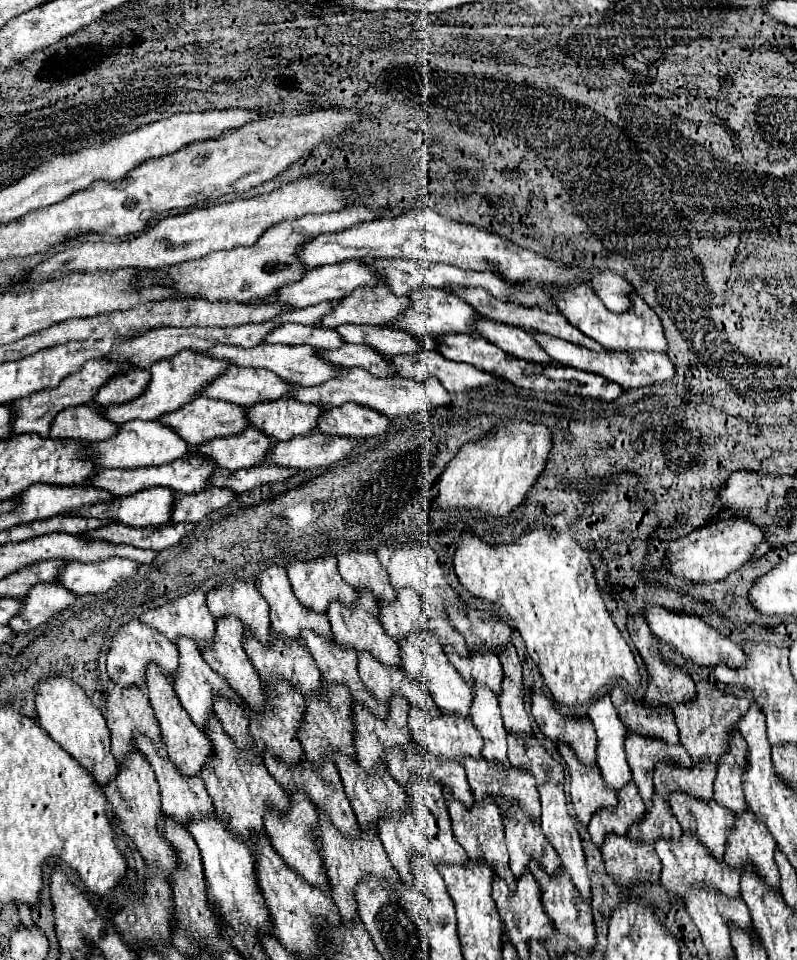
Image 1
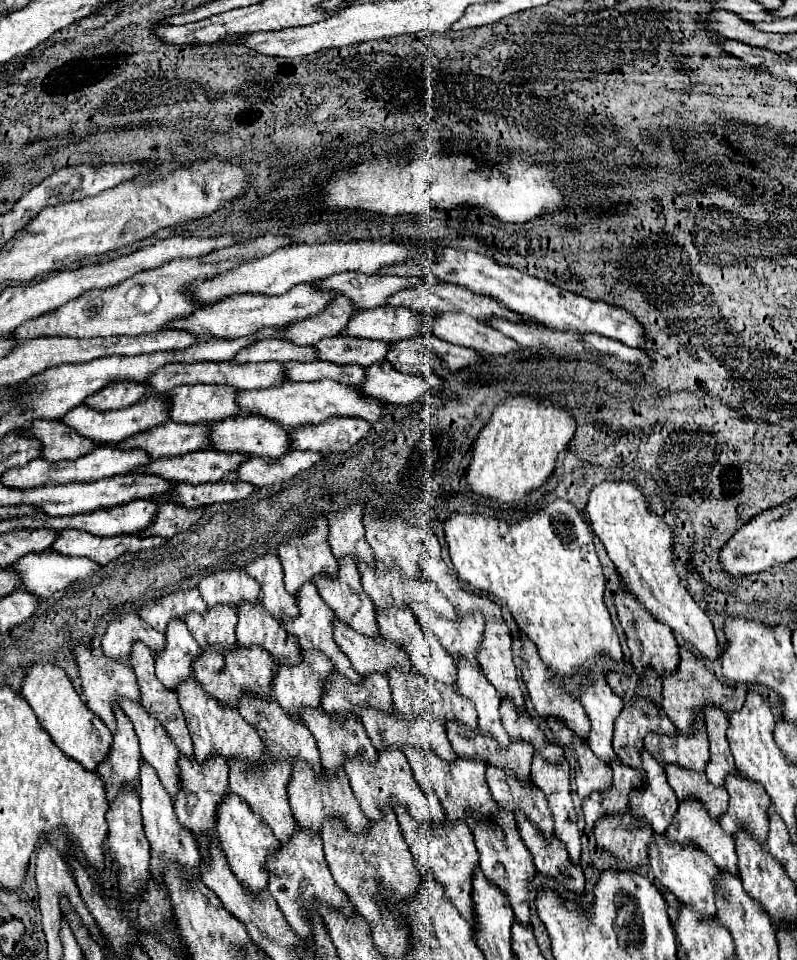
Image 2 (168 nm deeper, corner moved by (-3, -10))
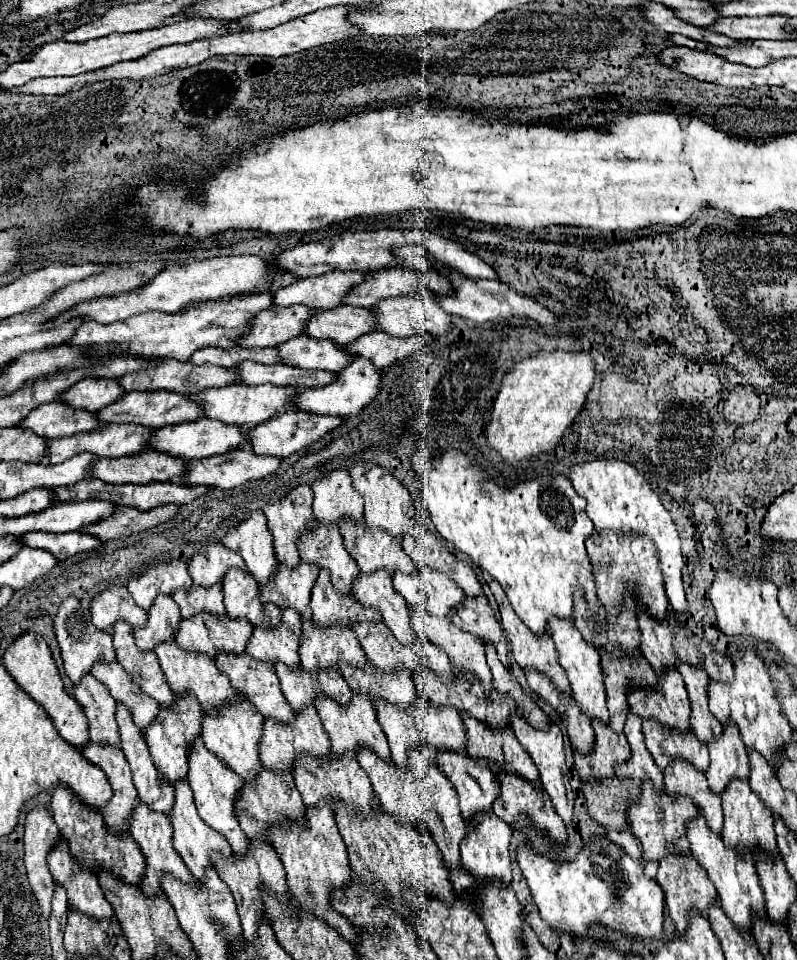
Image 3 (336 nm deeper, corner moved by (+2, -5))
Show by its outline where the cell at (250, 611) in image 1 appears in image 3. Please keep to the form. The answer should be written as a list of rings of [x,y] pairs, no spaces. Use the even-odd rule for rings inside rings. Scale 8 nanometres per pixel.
[[[222,543],[206,545],[196,557],[188,561],[190,577],[198,587],[212,587],[222,583],[228,569],[244,569],[244,561]]]

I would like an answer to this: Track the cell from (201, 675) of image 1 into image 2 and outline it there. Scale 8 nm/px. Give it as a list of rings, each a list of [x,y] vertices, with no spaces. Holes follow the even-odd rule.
[[[171,620],[165,632],[165,648],[155,654],[155,672],[163,686],[175,690],[181,680],[191,678],[191,660],[201,648],[183,620]]]

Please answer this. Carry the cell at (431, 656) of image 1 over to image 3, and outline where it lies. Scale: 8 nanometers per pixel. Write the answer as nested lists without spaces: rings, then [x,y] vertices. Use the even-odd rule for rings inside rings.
[[[376,571],[372,575],[360,575],[354,583],[354,599],[364,607],[374,607],[382,613],[386,627],[402,643],[414,647],[416,633],[412,631],[412,615],[400,593],[392,587],[392,575],[388,571]]]

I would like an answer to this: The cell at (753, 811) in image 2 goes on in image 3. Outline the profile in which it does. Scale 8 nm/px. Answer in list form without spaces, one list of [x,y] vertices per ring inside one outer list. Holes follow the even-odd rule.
[[[732,723],[724,729],[724,733],[716,741],[708,743],[708,749],[710,769],[706,773],[706,779],[714,795],[722,795],[734,777],[748,779],[750,763],[746,747]]]

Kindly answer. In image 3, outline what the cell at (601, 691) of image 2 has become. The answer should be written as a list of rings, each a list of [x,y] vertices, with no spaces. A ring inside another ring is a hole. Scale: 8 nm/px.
[[[550,619],[550,635],[552,635],[556,651],[560,655],[560,665],[564,667],[564,671],[566,671],[566,675],[570,679],[574,699],[580,705],[580,711],[584,711],[584,715],[588,715],[590,719],[596,719],[598,723],[608,725],[606,687],[604,687],[604,673],[602,673],[602,667],[600,667],[598,651],[584,641],[584,637],[578,633],[574,623],[570,623],[570,621]]]

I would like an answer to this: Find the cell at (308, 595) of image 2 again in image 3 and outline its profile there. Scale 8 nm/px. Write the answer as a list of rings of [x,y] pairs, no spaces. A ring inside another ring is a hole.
[[[300,563],[296,569],[286,569],[284,565],[278,565],[274,581],[268,587],[260,587],[260,599],[264,603],[274,603],[276,607],[292,607],[294,611],[300,613],[302,619],[312,621],[312,609],[308,607],[308,603],[310,603],[310,595],[312,595],[310,591],[312,591],[316,579],[318,579],[318,567],[316,565]]]

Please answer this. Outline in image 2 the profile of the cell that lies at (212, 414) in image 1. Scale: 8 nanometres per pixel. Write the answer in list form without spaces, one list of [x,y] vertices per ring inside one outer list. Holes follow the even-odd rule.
[[[165,420],[163,424],[139,432],[123,442],[117,444],[119,450],[143,450],[157,460],[161,456],[181,456],[193,450],[205,450],[205,430],[209,424],[185,426],[185,424],[171,424]]]

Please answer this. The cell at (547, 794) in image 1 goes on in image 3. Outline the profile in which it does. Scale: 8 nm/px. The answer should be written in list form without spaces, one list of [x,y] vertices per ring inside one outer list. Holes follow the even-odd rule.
[[[514,713],[512,715],[512,729],[514,729],[514,735],[518,737],[520,745],[528,751],[528,755],[532,757],[532,761],[536,763],[538,771],[540,771],[540,779],[544,783],[544,789],[546,793],[550,795],[552,799],[552,805],[554,805],[554,811],[564,819],[566,825],[572,823],[572,805],[574,805],[574,795],[570,791],[570,785],[568,785],[568,769],[566,769],[566,763],[564,763],[564,747],[562,747],[562,731],[558,725],[550,725],[548,731],[538,731],[534,727],[530,727],[520,713]]]

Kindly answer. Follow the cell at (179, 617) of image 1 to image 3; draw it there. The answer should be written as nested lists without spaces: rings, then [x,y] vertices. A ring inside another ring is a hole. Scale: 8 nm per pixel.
[[[182,561],[160,563],[150,567],[144,575],[132,579],[128,583],[128,591],[138,607],[148,611],[152,607],[156,595],[172,595],[176,589],[188,591],[192,587],[192,579],[188,575],[188,565]]]

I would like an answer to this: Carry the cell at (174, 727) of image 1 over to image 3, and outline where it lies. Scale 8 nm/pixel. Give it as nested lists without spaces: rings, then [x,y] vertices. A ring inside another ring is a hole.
[[[124,621],[114,625],[114,651],[118,663],[124,671],[134,679],[134,683],[152,699],[158,701],[160,707],[172,707],[174,693],[168,689],[164,673],[160,671],[160,663],[156,663],[156,653],[138,651],[132,635],[132,627]]]

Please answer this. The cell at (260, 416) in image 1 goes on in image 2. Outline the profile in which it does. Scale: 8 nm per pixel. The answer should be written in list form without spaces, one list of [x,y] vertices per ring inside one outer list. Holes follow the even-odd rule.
[[[233,416],[211,424],[209,442],[211,450],[217,452],[241,452],[247,456],[279,458],[289,450],[289,432],[285,428],[277,428],[277,424],[269,424],[269,420],[261,420],[261,416]]]

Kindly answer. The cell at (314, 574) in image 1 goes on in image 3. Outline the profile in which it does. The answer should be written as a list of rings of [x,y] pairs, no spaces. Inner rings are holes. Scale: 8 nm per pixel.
[[[300,485],[290,491],[282,501],[268,503],[264,507],[264,515],[268,517],[268,527],[274,535],[274,551],[282,565],[288,569],[298,567],[298,539],[304,531],[314,527],[314,511],[312,511],[312,489]]]

